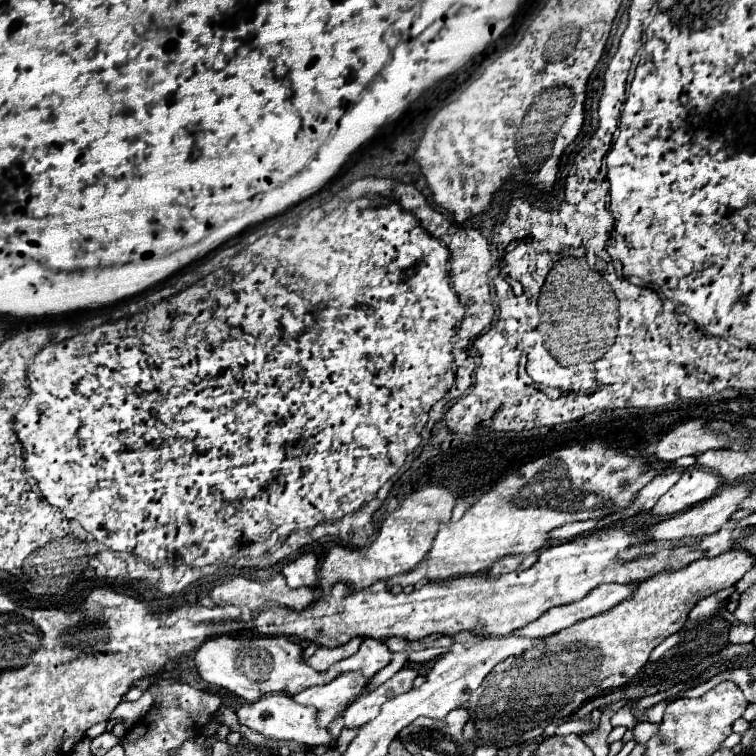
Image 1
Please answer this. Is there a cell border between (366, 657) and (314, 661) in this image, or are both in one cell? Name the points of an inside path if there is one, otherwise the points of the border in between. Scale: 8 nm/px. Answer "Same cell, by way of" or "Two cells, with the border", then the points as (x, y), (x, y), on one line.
Two cells, with the border (324, 671), (329, 669), (334, 663), (355, 655), (360, 648), (363, 638)

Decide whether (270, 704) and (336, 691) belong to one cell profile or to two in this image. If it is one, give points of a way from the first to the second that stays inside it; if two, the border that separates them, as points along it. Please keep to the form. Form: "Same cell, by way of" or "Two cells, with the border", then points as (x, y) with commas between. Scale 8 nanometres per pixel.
Two cells, with the border (293, 696), (293, 698), (298, 703), (301, 703), (305, 706), (310, 706), (311, 708), (314, 708), (317, 711), (315, 722), (319, 728), (328, 728)

